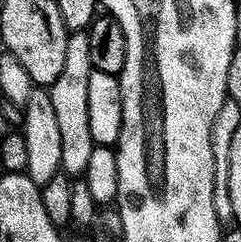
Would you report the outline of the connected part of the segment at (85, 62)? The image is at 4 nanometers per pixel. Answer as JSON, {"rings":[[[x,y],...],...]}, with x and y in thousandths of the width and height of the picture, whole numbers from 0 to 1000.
{"rings":[[[299,128],[270,190],[270,277],[237,339],[203,351],[220,459],[237,471],[237,525],[253,550],[253,698],[299,736],[340,731],[353,686],[369,686],[369,636],[386,636],[398,612],[369,537],[369,306],[382,289],[357,128]]]}

